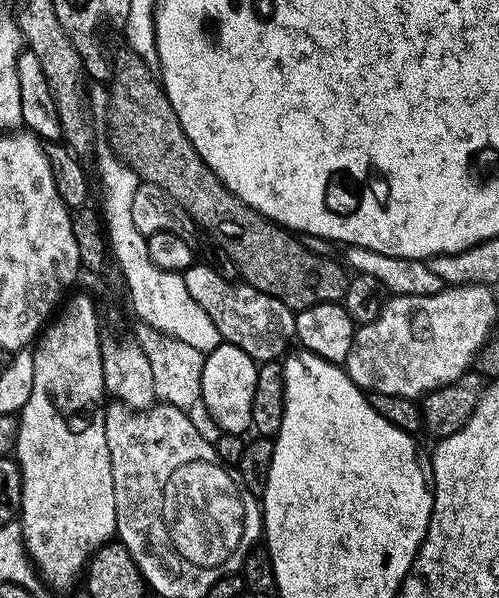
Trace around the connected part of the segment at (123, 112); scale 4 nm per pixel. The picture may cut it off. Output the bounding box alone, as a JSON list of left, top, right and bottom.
[108,50,347,310]

